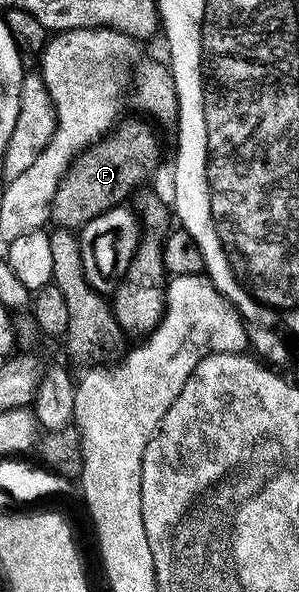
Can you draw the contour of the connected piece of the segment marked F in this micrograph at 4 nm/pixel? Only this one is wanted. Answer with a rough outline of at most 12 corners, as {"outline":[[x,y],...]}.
{"outline":[[132,120],[71,162],[50,206],[77,232],[125,204],[162,159]]}

